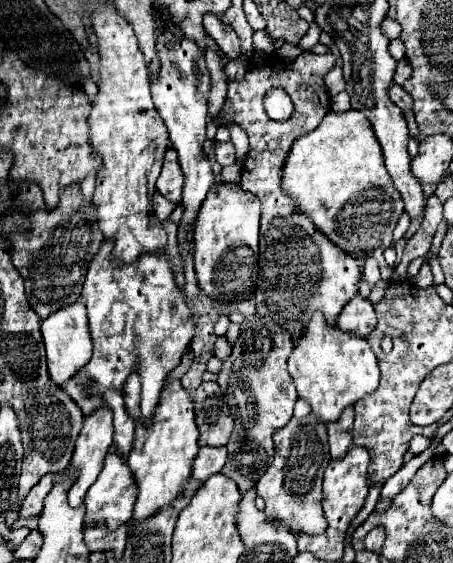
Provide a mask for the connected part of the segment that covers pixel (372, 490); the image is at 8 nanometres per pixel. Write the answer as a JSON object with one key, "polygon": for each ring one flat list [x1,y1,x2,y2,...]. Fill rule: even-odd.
{"polygon":[[376,483,370,486,366,502,362,510,360,510,356,518,352,521,350,528,346,532,347,535,352,536,356,528,363,524,366,518,374,511,383,485,382,483]]}

